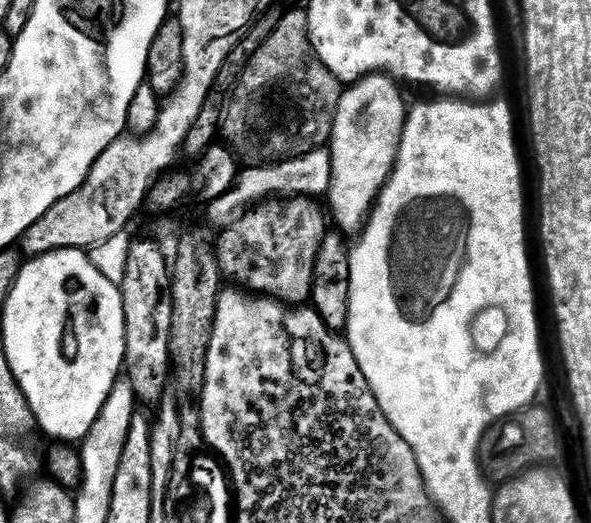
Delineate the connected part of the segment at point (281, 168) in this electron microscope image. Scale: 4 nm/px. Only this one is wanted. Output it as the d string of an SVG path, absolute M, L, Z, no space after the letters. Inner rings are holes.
M322 147L302 157L290 161L281 161L278 165L249 167L238 176L237 183L227 195L215 203L225 213L236 214L248 210L266 199L317 199L317 196L328 194L331 183L331 159L328 148ZM249 205L249 206L248 206ZM236 209L241 209L237 210Z

